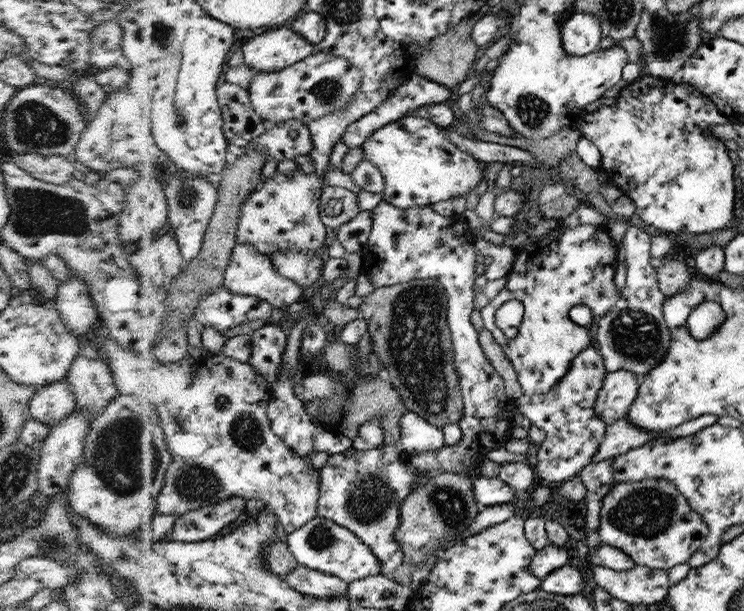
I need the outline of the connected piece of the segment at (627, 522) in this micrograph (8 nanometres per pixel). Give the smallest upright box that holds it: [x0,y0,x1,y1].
[595,479,709,572]

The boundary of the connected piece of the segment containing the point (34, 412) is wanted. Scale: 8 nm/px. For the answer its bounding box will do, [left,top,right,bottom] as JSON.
[29,377,76,427]

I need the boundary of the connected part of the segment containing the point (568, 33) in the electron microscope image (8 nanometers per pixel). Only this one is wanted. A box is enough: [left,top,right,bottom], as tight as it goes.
[561,12,602,56]

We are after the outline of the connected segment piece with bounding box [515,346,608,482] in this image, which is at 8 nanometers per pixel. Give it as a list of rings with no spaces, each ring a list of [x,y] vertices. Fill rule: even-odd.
[[[590,346],[574,358],[568,373],[554,384],[547,394],[523,395],[515,400],[519,412],[526,416],[532,425],[546,432],[546,438],[536,452],[536,477],[546,482],[563,482],[578,476],[592,463],[606,435],[606,421],[597,416],[594,404],[597,403],[597,397],[604,387],[607,374],[604,357]]]

